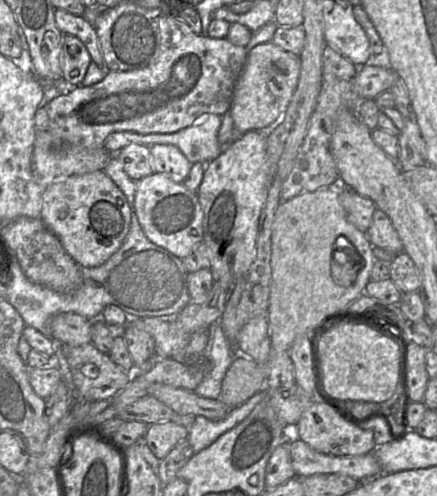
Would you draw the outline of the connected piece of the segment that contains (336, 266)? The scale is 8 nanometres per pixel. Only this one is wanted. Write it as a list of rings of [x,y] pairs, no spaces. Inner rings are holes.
[[[341,239],[341,241],[338,246],[336,242],[336,247],[332,254],[331,276],[336,284],[350,287],[362,269],[363,260],[352,243],[347,239]]]

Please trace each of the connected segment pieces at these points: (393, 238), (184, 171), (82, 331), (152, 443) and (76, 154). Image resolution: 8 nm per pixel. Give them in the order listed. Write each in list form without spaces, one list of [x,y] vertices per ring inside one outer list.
[[[375,209],[372,223],[366,232],[373,247],[379,247],[397,255],[403,252],[402,241],[391,219],[381,209]]]
[[[154,144],[150,147],[153,171],[168,176],[176,183],[182,183],[188,176],[192,163],[175,145]]]
[[[64,312],[52,317],[51,322],[52,337],[70,346],[79,346],[91,343],[92,321],[83,316]]]
[[[163,421],[149,424],[144,439],[153,454],[162,460],[188,434],[186,427],[172,421]]]
[[[49,129],[36,130],[31,160],[32,176],[41,188],[47,188],[53,183],[63,181],[74,175],[87,174],[98,170],[104,171],[111,156],[112,153],[105,147],[87,148],[72,144],[57,135],[52,135]]]

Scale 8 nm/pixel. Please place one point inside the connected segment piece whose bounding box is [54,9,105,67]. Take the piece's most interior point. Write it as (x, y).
(68, 23)

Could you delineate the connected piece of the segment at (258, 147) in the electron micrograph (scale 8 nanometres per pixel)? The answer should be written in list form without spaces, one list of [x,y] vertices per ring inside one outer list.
[[[247,131],[242,137],[224,146],[224,151],[206,163],[202,182],[197,190],[203,211],[203,242],[210,259],[214,281],[232,289],[235,281],[251,267],[256,257],[256,239],[262,207],[268,191],[267,135]]]

